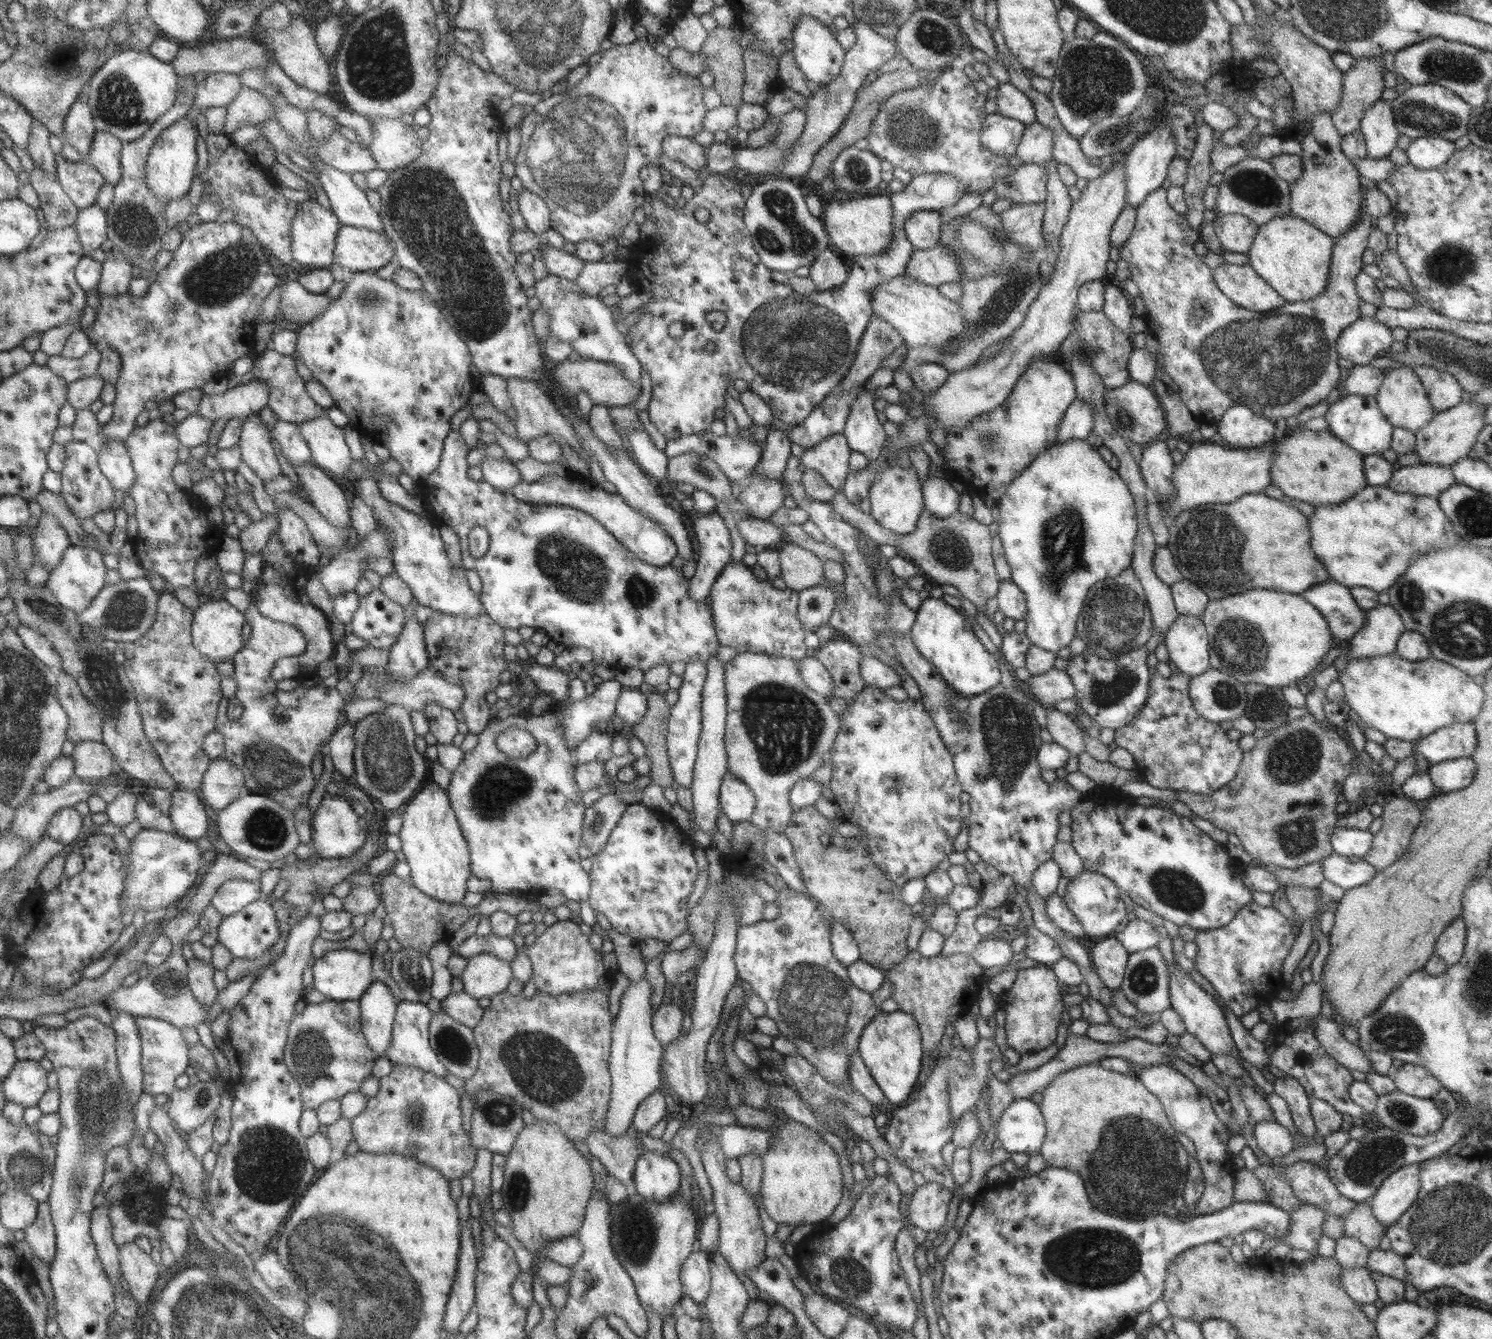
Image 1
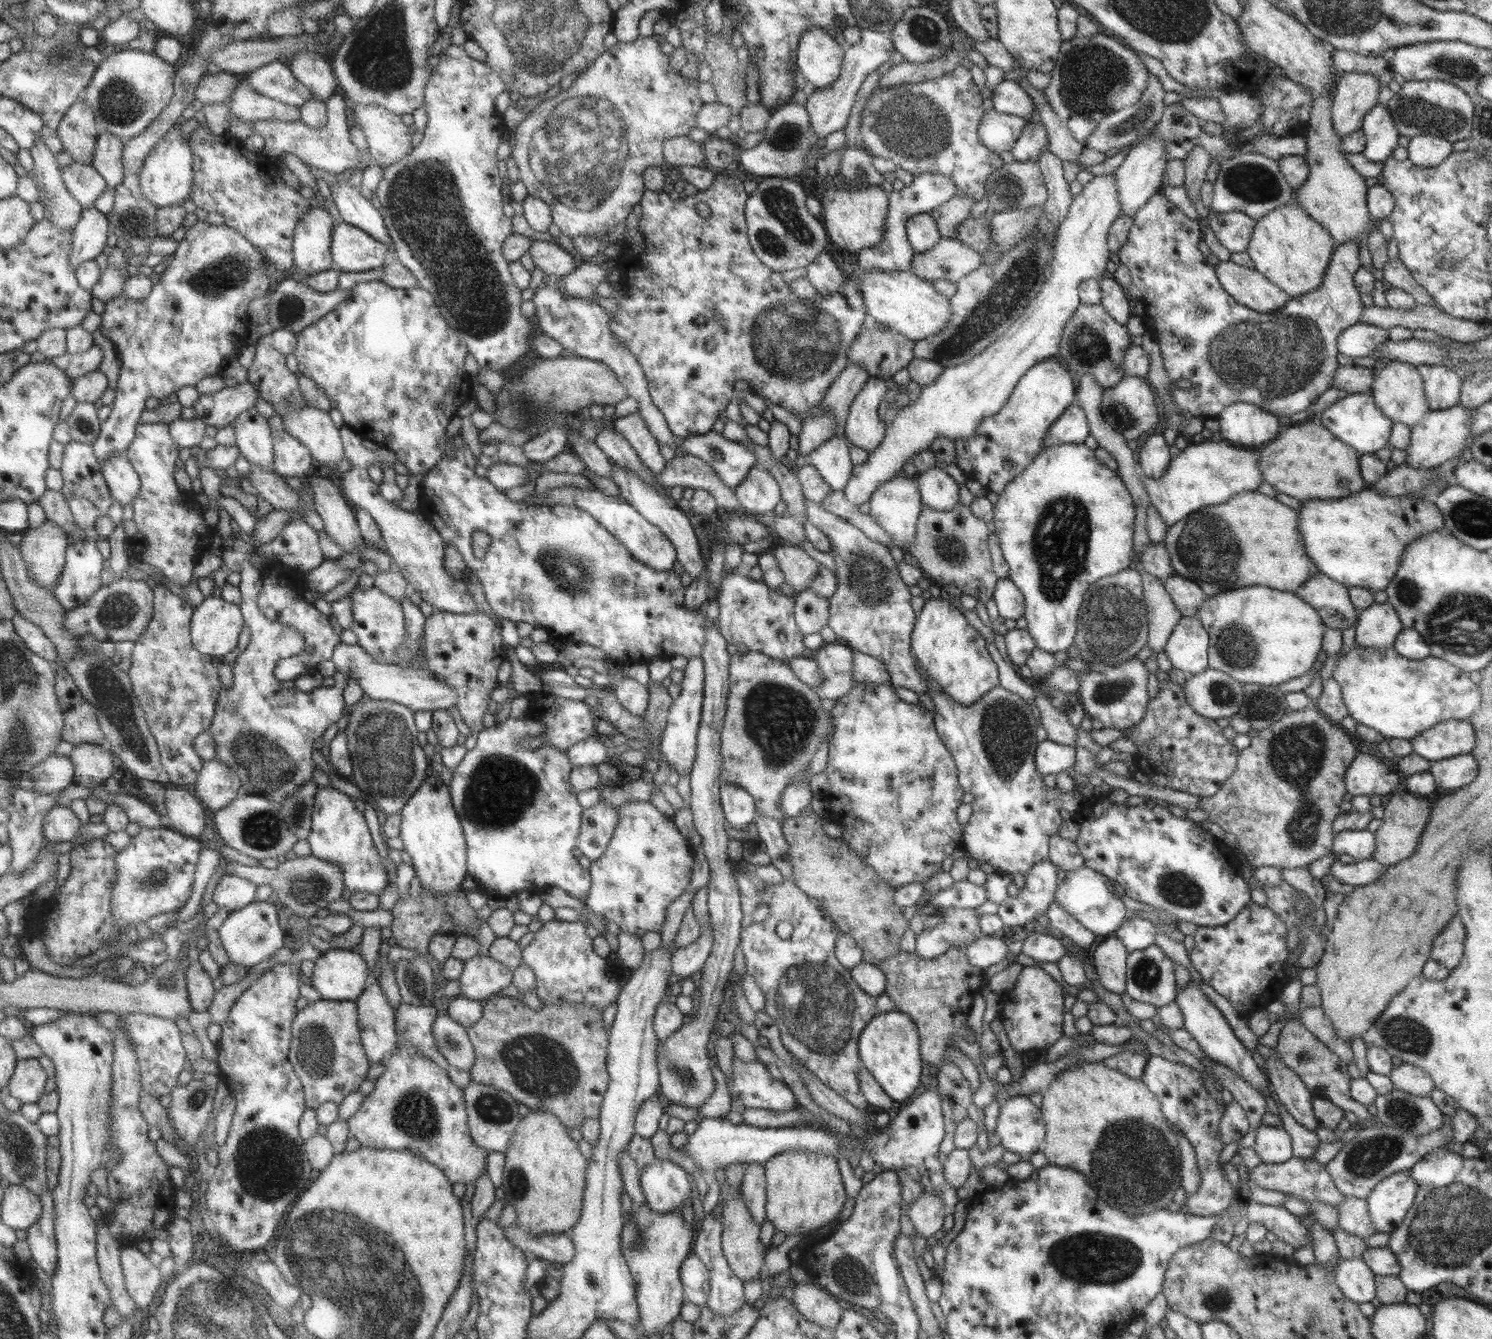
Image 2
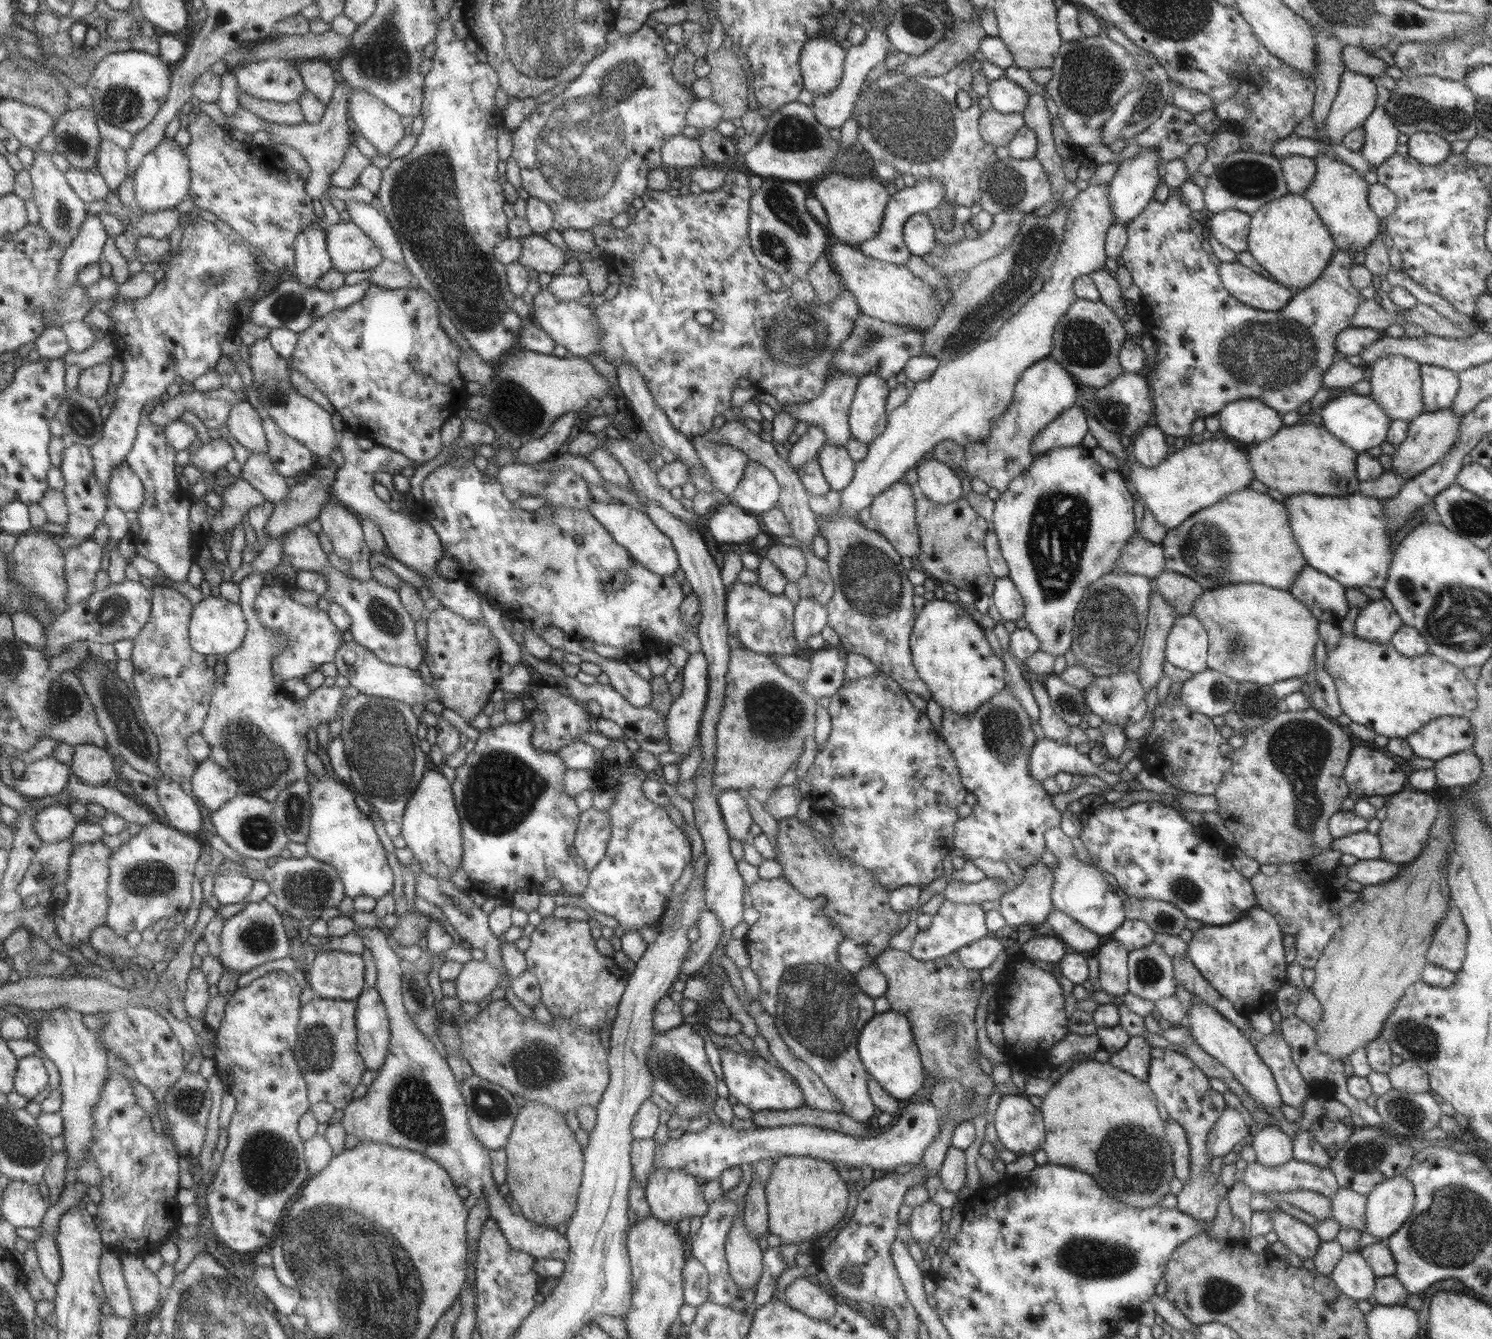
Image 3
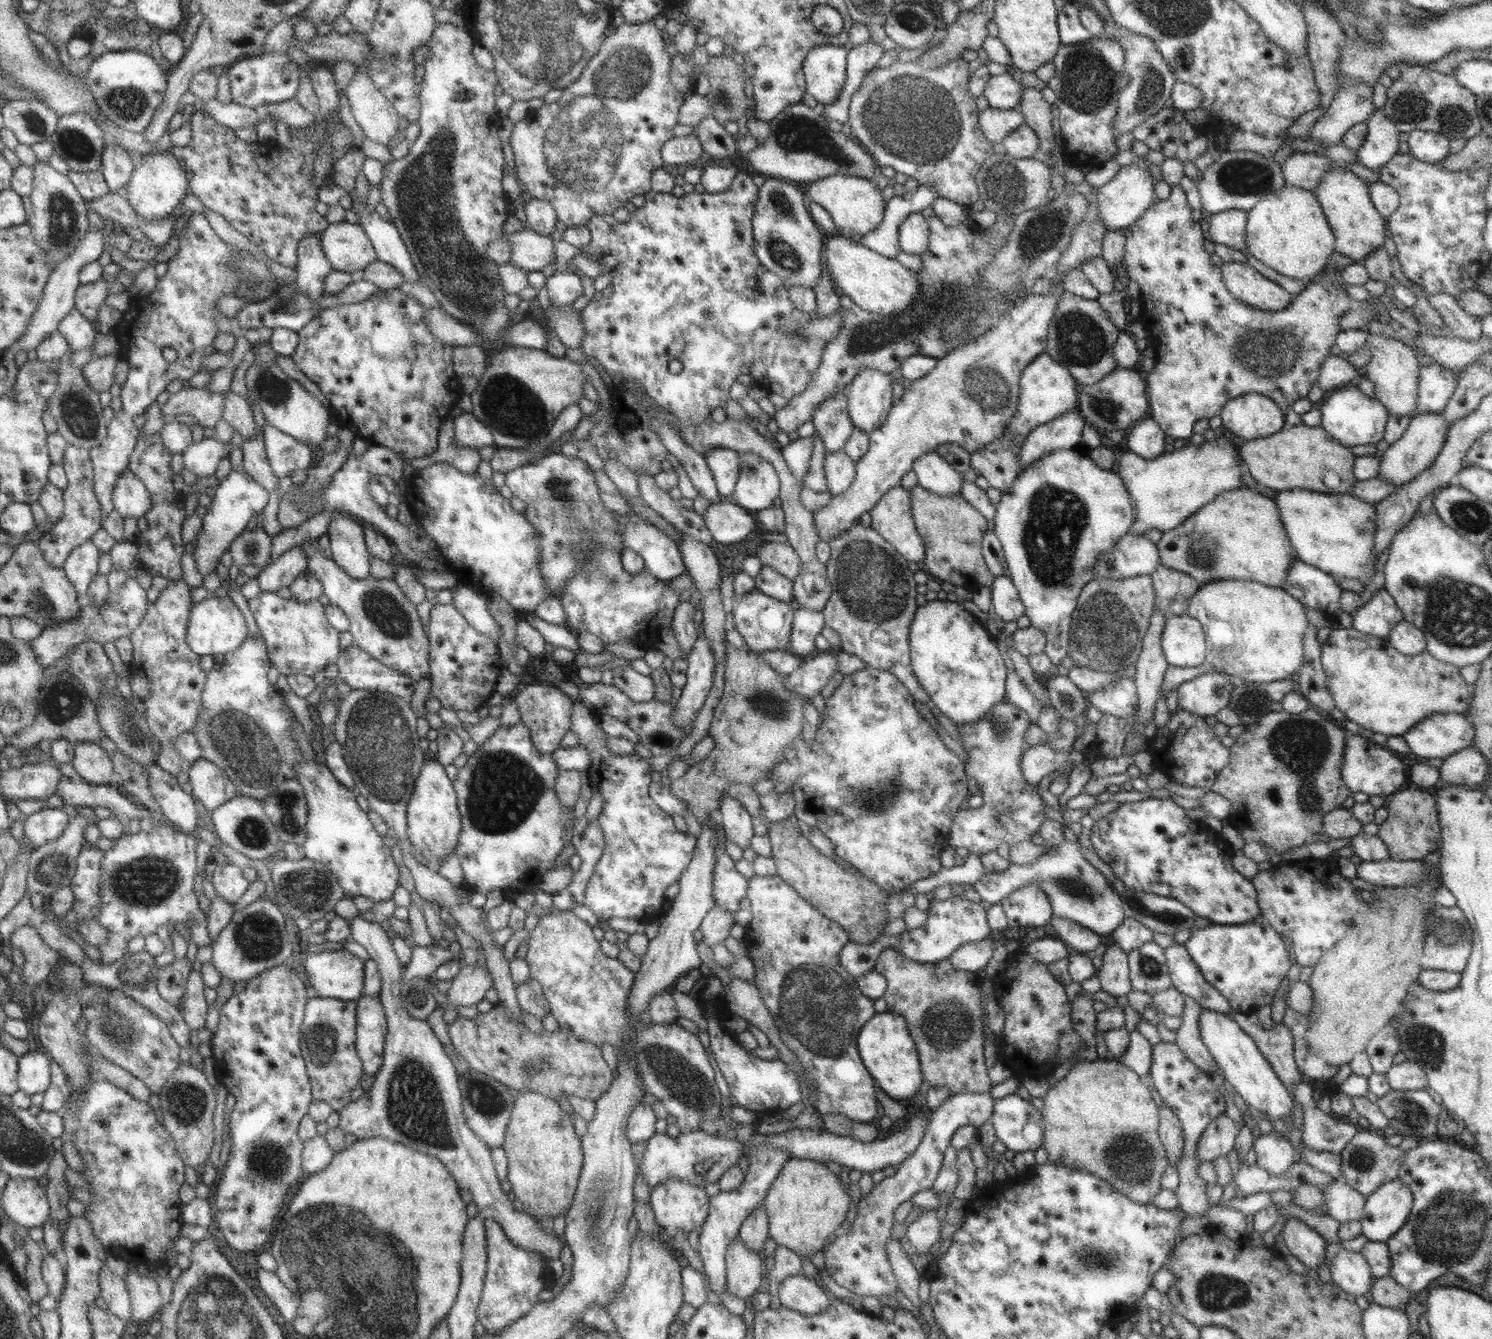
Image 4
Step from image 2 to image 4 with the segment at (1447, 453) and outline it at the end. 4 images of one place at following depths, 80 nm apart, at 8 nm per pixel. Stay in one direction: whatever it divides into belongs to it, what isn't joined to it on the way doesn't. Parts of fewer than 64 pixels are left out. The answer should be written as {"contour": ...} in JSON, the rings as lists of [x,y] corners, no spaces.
{"contour":[[[1418,413],[1410,417],[1405,432],[1399,440],[1388,444],[1386,450],[1378,454],[1380,458],[1377,477],[1388,480],[1394,486],[1408,483],[1417,474],[1424,472],[1439,454],[1445,442],[1448,422],[1439,413]]]}

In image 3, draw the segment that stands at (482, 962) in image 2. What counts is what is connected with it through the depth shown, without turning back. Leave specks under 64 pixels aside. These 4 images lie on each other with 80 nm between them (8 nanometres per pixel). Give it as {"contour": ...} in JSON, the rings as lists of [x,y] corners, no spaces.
{"contour":[[[470,959],[462,965],[460,973],[455,977],[456,998],[459,1002],[478,1003],[498,988],[500,972],[487,964],[485,960],[478,962]]]}

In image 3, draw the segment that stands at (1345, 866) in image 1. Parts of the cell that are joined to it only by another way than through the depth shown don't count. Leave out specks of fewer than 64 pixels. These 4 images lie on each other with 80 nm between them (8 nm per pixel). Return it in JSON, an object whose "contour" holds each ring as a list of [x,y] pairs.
{"contour":[[[1358,860],[1345,867],[1345,876],[1361,885],[1376,885],[1389,880],[1395,873],[1399,874],[1403,863],[1385,862],[1385,860]]]}

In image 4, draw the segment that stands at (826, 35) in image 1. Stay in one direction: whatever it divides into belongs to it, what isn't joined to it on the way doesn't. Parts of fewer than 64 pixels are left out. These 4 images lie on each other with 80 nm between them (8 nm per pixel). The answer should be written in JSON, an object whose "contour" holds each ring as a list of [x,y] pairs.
{"contour":[[[829,43],[813,46],[806,52],[801,65],[806,93],[819,105],[833,102],[841,92],[847,53],[844,46]]]}

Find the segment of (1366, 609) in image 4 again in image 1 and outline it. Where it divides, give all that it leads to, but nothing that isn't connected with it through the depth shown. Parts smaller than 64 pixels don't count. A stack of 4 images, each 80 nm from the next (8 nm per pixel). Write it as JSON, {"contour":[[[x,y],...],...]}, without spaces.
{"contour":[[[1379,603],[1366,611],[1365,624],[1348,640],[1346,656],[1369,658],[1396,652],[1399,635],[1405,631],[1401,617],[1389,605]]]}

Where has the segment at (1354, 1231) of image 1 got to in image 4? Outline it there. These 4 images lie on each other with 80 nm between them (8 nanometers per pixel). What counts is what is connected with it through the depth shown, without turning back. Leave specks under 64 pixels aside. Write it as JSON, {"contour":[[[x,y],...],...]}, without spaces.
{"contour":[[[1333,1180],[1323,1189],[1324,1208],[1327,1215],[1338,1223],[1361,1221],[1365,1196],[1349,1188],[1341,1180]]]}

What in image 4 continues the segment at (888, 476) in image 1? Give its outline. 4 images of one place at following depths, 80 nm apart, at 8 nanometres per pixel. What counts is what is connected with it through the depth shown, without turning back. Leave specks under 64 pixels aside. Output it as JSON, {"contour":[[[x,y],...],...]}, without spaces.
{"contour":[[[901,485],[890,488],[868,512],[870,527],[907,561],[919,562],[924,546],[911,516],[910,492]]]}

